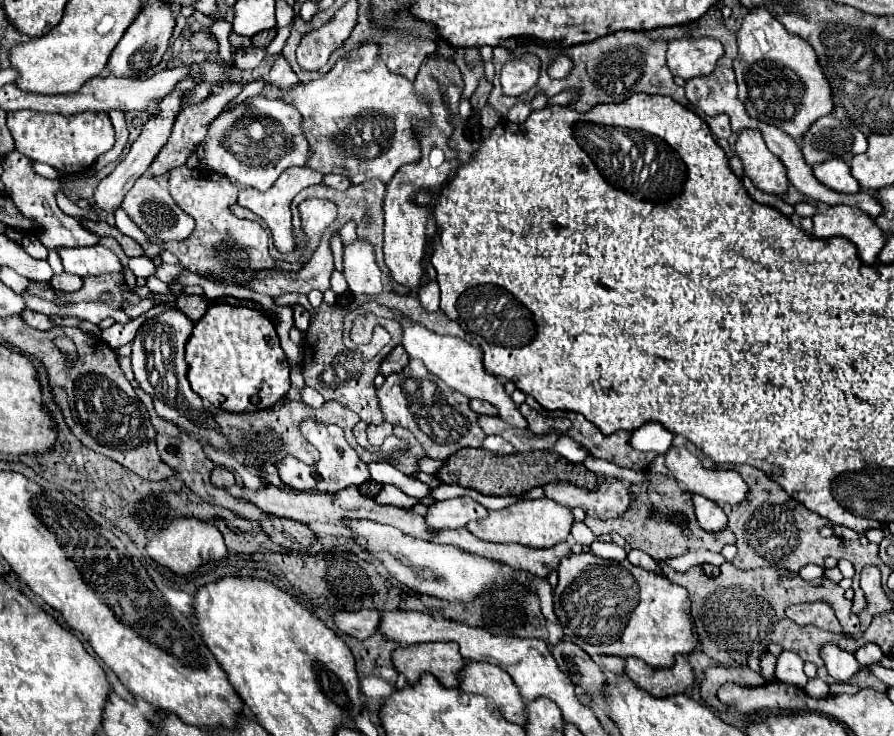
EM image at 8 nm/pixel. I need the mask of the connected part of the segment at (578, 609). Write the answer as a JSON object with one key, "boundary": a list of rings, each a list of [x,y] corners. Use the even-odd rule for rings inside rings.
{"boundary":[[[590,551],[568,555],[560,561],[554,613],[564,635],[588,655],[640,657],[648,665],[670,667],[676,655],[690,655],[698,643],[690,623],[686,589],[654,571],[630,563],[622,567],[622,561],[604,559]]]}

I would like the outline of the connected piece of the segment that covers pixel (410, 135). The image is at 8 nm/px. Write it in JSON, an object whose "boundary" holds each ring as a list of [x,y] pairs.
{"boundary":[[[372,41],[360,43],[358,47],[348,51],[318,81],[298,83],[296,87],[288,91],[280,91],[266,83],[262,95],[286,99],[290,105],[294,105],[302,113],[302,119],[304,119],[302,125],[306,129],[310,147],[314,149],[314,157],[310,157],[310,165],[306,167],[318,169],[320,173],[340,173],[348,177],[354,185],[364,183],[368,179],[380,179],[388,183],[402,165],[414,163],[420,157],[418,127],[414,123],[418,119],[424,121],[426,117],[430,117],[430,105],[422,97],[422,93],[414,89],[414,81],[406,79],[404,75],[392,73],[384,65],[384,61],[378,55],[378,45]]]}

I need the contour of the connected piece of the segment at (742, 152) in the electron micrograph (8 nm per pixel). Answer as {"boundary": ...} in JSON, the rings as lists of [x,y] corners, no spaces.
{"boundary":[[[744,129],[736,141],[736,155],[742,159],[746,175],[766,193],[784,195],[790,187],[784,163],[766,147],[762,133]]]}

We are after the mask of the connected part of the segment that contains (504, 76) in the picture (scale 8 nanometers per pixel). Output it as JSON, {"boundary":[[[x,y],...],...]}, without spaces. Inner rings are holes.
{"boundary":[[[526,53],[516,59],[508,59],[500,71],[500,83],[504,95],[520,95],[536,85],[540,75],[540,59],[532,53]]]}

